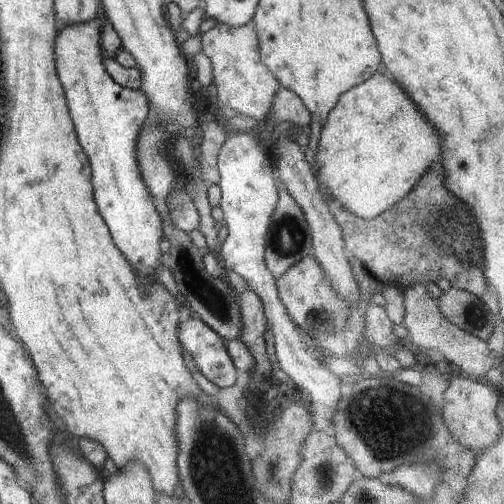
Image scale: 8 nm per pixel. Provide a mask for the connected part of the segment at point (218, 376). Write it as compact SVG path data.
M192 314L178 324L178 340L182 350L192 356L198 371L219 389L234 386L236 368L224 340L199 317Z

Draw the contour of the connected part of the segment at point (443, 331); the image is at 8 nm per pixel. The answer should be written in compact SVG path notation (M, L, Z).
M412 284L401 290L404 296L405 316L404 327L408 330L406 344L419 352L422 349L434 349L441 352L447 364L455 364L466 374L474 376L478 380L489 380L491 371L501 366L502 362L498 361L498 356L492 358L494 354L490 352L488 344L476 336L468 334L464 330L451 324L440 314L436 298L432 298L426 292L424 284Z

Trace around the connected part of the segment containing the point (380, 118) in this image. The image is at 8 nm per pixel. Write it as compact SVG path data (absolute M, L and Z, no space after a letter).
M382 74L344 92L321 133L316 148L320 186L363 220L376 219L404 200L442 154L438 130L414 108L400 84Z

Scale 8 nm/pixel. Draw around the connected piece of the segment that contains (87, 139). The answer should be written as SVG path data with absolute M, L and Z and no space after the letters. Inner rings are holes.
M96 17L88 22L82 22L82 24L68 24L64 28L58 27L56 40L54 40L56 73L64 92L66 92L67 106L78 141L92 164L92 186L96 192L96 204L100 208L100 214L114 238L114 244L120 248L120 252L124 252L128 262L140 274L140 278L144 282L148 282L150 276L152 276L152 280L157 280L156 270L160 268L160 264L163 264L163 254L160 251L160 240L163 240L162 219L156 212L154 200L140 176L138 154L136 154L140 128L148 118L150 108L148 108L148 98L142 90L124 88L124 86L116 84L106 72L104 64L102 64L105 55L100 47L100 30L100 20Z

